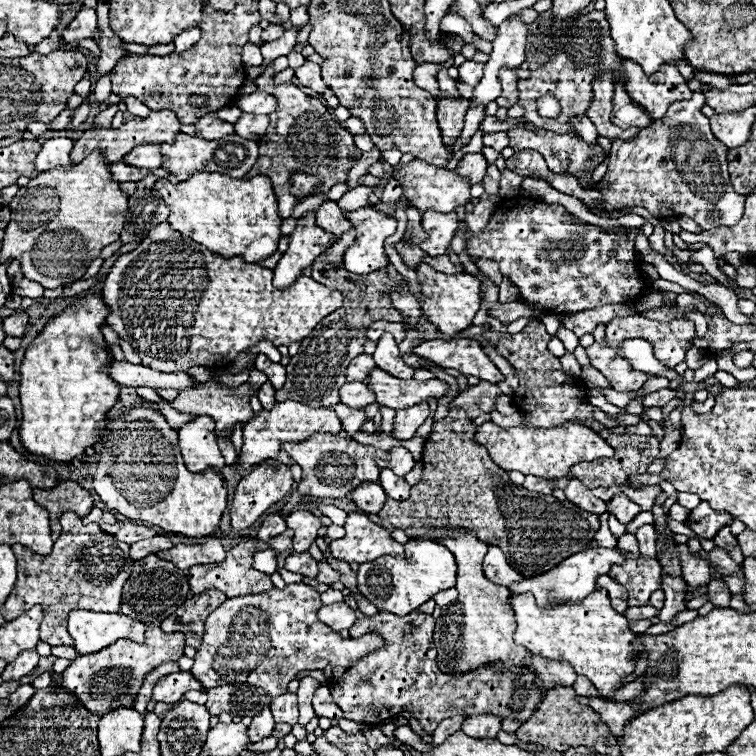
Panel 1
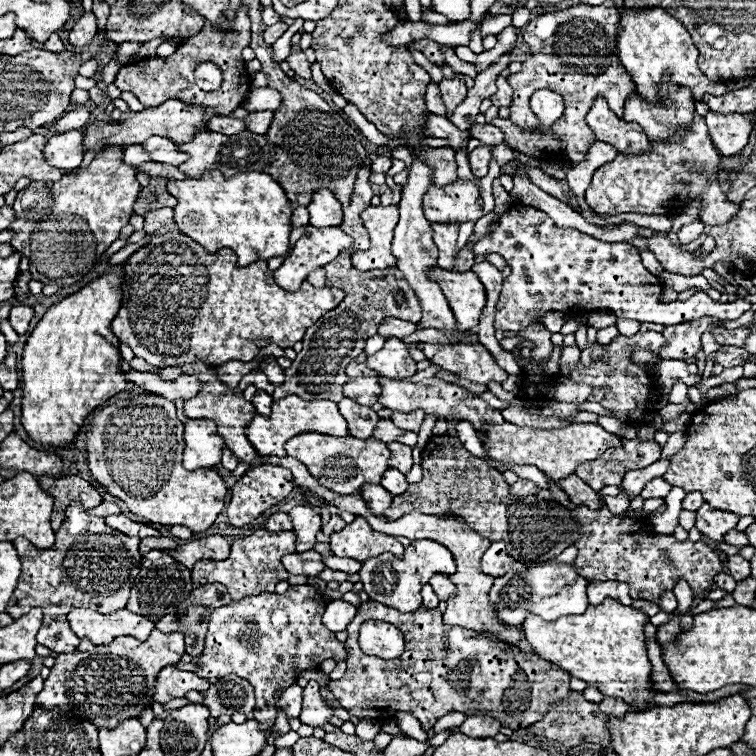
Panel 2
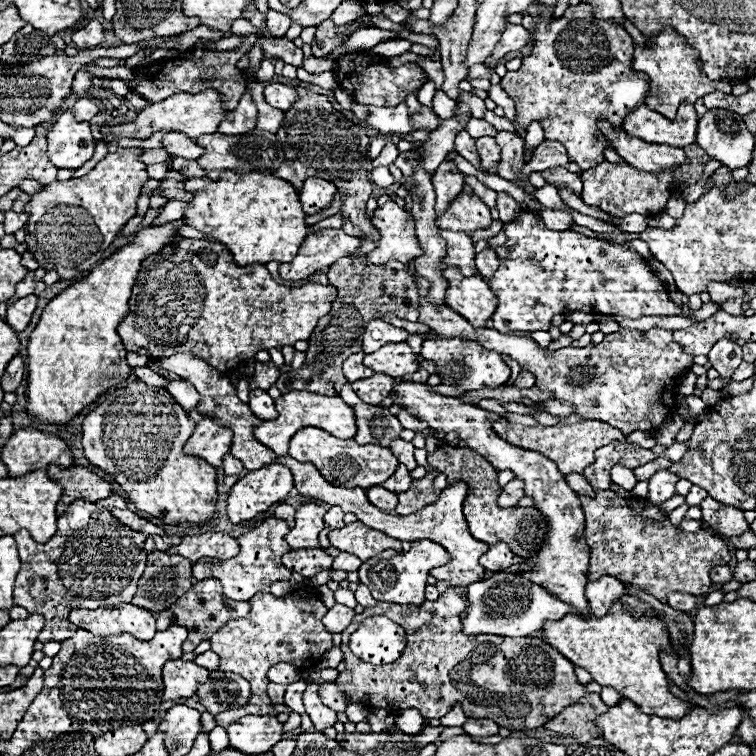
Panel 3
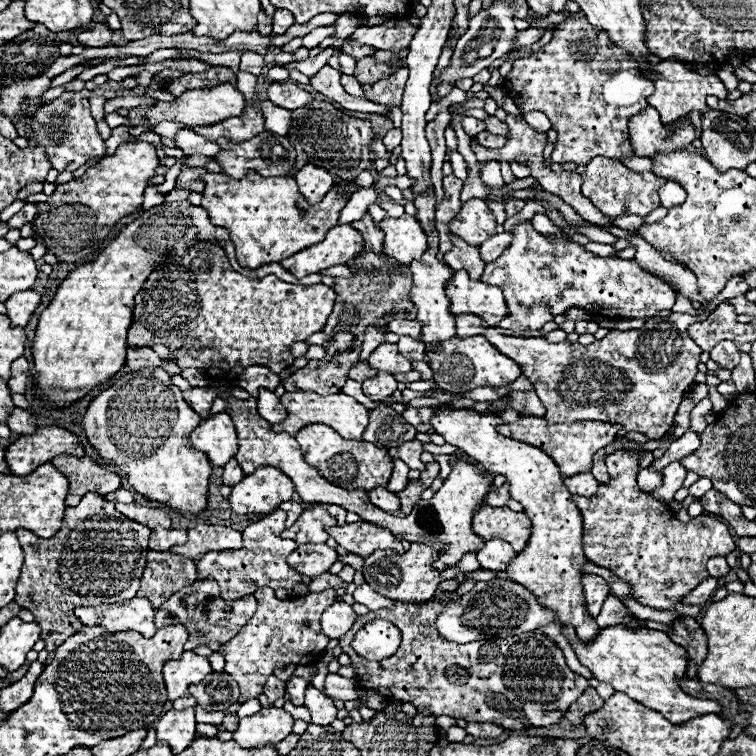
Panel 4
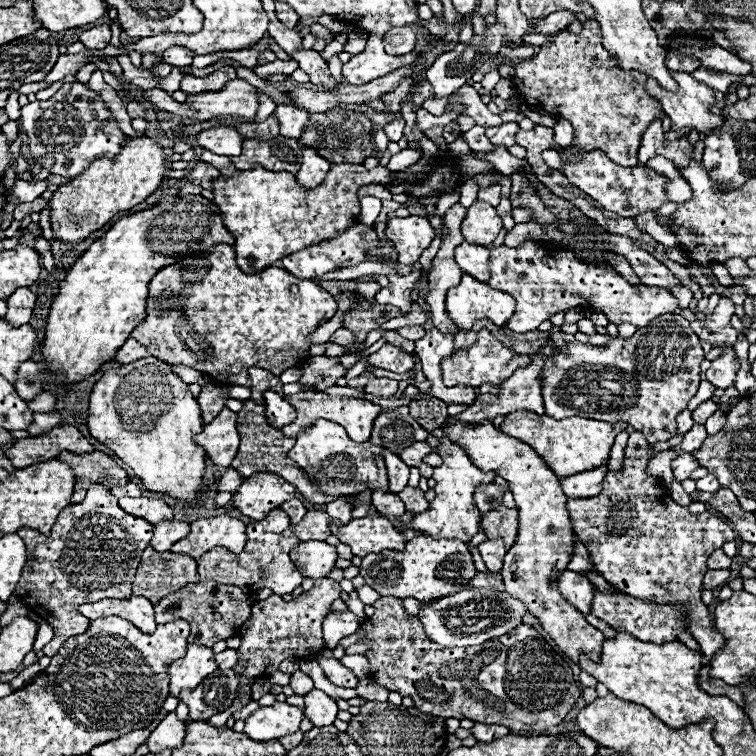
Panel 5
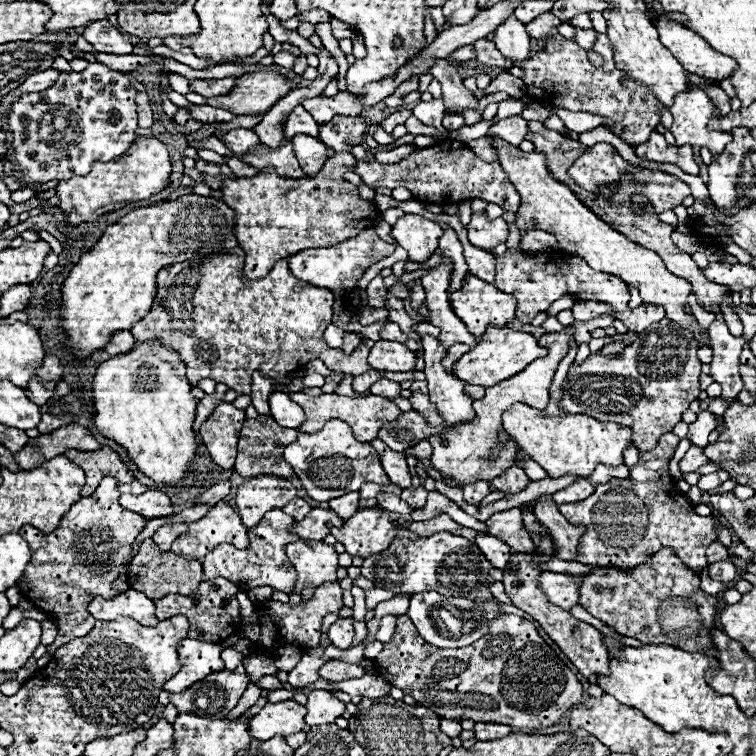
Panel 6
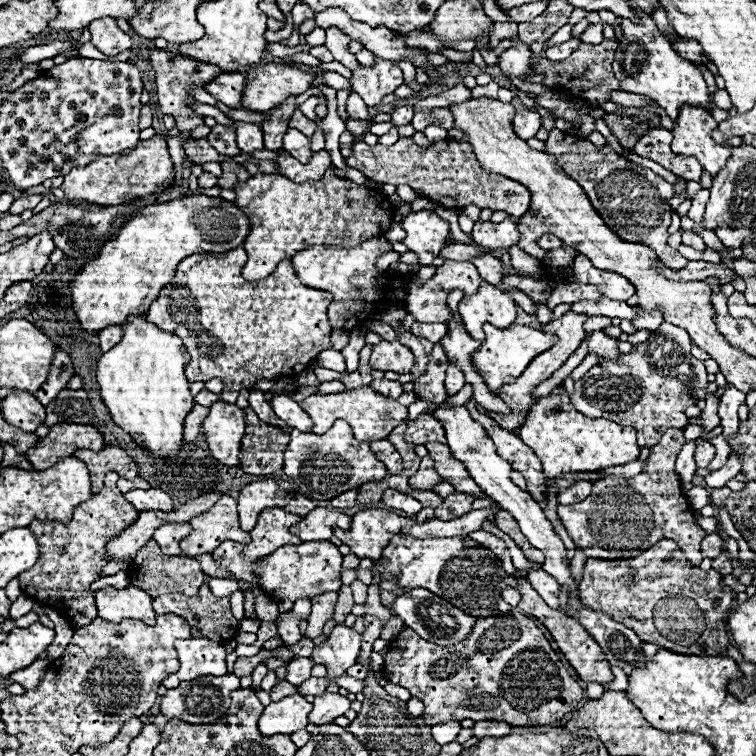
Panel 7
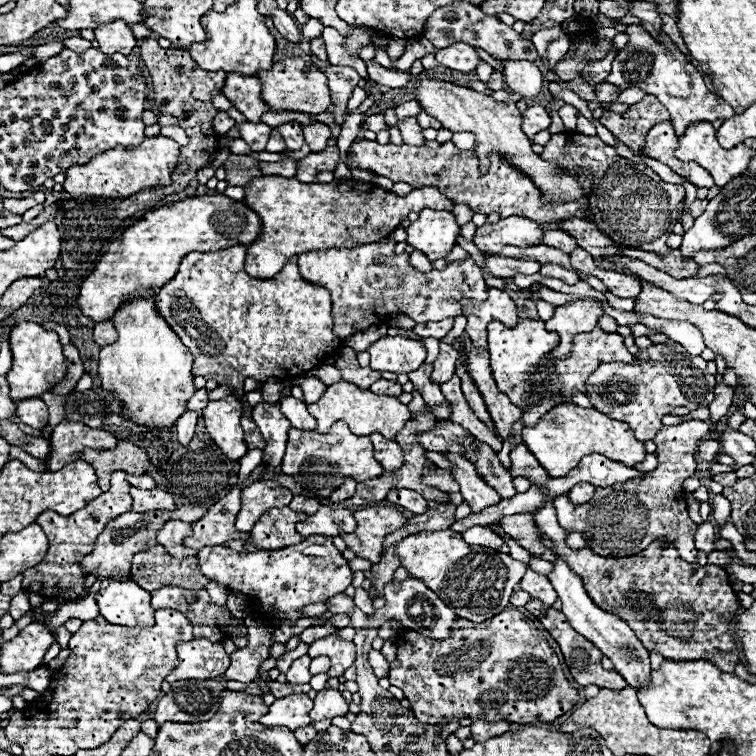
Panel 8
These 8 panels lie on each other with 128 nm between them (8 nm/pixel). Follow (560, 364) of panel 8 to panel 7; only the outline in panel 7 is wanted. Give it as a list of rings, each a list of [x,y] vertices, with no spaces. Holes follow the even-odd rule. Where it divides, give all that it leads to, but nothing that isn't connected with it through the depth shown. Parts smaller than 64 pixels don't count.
[[[484,324],[484,332],[486,332],[486,340],[482,342],[482,348],[474,352],[474,364],[478,372],[484,376],[492,392],[498,392],[504,384],[512,384],[526,370],[530,360],[534,360],[534,356],[542,354],[544,350],[550,349],[558,341],[558,337],[554,334],[546,334],[542,330],[520,326],[520,324],[514,324],[504,330],[492,324]],[[602,330],[590,332],[586,338],[588,344],[588,354],[598,354],[600,362],[604,360],[618,360],[620,350],[618,350],[618,338],[610,338],[606,336]]]

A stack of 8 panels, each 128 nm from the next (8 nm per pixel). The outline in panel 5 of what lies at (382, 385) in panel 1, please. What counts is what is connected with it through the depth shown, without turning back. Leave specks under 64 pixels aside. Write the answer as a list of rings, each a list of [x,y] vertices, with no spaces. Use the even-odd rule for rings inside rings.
[[[450,424],[448,436],[450,440],[462,444],[462,448],[468,450],[468,456],[472,458],[472,462],[480,468],[480,470],[496,470],[502,478],[508,480],[510,484],[510,492],[514,494],[516,506],[520,510],[520,520],[518,520],[518,536],[514,546],[508,550],[506,558],[504,558],[504,568],[502,568],[502,578],[506,584],[506,594],[514,596],[518,600],[522,600],[528,608],[528,612],[532,616],[536,616],[540,620],[542,630],[546,630],[546,634],[558,644],[558,648],[574,662],[578,664],[578,658],[582,654],[586,654],[590,660],[600,660],[602,656],[602,642],[604,636],[600,630],[596,630],[594,626],[590,626],[584,620],[584,614],[578,612],[574,606],[570,606],[566,600],[562,600],[560,592],[554,588],[554,576],[558,576],[558,572],[566,570],[566,564],[570,560],[572,554],[572,546],[574,546],[574,532],[572,532],[572,524],[570,518],[566,516],[566,496],[560,488],[560,480],[554,476],[554,472],[550,472],[550,468],[546,468],[544,460],[540,456],[536,456],[536,452],[526,446],[524,442],[510,438],[506,434],[502,434],[500,430],[496,430],[490,424],[478,424],[478,428],[474,428],[472,424]]]

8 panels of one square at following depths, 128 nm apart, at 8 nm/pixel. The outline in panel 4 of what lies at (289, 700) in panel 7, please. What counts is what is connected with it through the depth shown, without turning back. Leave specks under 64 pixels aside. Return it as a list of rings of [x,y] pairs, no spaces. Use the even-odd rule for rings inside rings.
[[[262,708],[254,716],[242,718],[238,730],[234,732],[234,740],[238,744],[246,744],[248,748],[258,748],[262,744],[276,744],[284,740],[294,726],[294,718],[284,708]]]

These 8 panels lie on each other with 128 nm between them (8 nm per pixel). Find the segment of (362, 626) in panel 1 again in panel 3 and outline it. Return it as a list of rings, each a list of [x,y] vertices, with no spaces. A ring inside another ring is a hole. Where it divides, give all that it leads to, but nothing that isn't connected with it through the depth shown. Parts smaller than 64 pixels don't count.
[[[446,588],[438,600],[424,600],[420,606],[378,602],[374,608],[366,608],[353,618],[350,628],[342,632],[346,670],[336,678],[336,684],[342,684],[340,690],[348,694],[352,702],[372,708],[386,708],[386,704],[400,710],[418,708],[428,720],[442,718],[458,704],[468,718],[490,718],[508,730],[544,726],[562,712],[562,708],[586,694],[584,684],[576,680],[574,664],[538,636],[522,640],[506,640],[504,636],[464,638],[462,632],[458,632],[458,614],[464,608],[462,600],[462,588]],[[374,614],[386,616],[406,630],[406,650],[392,664],[372,666],[358,660],[348,648],[350,634],[357,630],[362,618]]]

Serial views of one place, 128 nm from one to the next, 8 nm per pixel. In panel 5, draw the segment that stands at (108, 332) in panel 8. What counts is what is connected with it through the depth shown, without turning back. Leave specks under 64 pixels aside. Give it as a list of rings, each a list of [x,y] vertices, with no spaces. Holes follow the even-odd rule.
[[[128,338],[122,344],[122,348],[116,352],[116,362],[128,364],[130,360],[140,360],[142,356],[148,356],[148,350],[144,346],[140,346],[134,338]]]

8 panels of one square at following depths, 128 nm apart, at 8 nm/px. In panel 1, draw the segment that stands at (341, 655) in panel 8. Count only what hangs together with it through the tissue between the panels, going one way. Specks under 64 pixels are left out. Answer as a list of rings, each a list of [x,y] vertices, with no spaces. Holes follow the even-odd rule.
[[[334,602],[334,604],[328,604],[328,606],[322,606],[318,610],[318,618],[330,626],[334,632],[340,632],[340,630],[348,630],[356,616],[354,616],[354,610],[346,604],[346,602]]]

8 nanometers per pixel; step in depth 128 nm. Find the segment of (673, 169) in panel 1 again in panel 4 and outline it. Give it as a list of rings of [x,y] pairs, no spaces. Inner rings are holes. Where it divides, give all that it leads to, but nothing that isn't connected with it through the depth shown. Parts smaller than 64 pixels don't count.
[[[596,156],[586,164],[586,170],[582,172],[582,194],[590,198],[592,204],[606,216],[646,216],[650,210],[661,206],[658,189],[666,182],[666,178],[658,177],[652,172],[638,174],[616,160]]]

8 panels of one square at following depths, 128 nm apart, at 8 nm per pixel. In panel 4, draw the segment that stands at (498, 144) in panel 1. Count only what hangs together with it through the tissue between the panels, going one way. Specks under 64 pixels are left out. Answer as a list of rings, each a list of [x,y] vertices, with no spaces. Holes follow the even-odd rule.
[[[464,116],[464,118],[462,118],[462,128],[466,130],[466,134],[468,134],[468,136],[476,136],[476,134],[480,134],[486,126],[484,126],[484,124],[482,124],[482,120],[478,120],[478,118]]]

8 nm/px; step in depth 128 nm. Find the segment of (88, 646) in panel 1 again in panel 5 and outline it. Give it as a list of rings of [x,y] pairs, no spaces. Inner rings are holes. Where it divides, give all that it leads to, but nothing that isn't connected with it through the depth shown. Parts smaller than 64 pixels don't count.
[[[130,596],[124,600],[104,598],[98,602],[88,602],[78,606],[78,612],[86,616],[88,620],[106,618],[106,616],[122,616],[124,620],[130,620],[142,632],[154,632],[158,626],[154,620],[154,606],[144,596]]]

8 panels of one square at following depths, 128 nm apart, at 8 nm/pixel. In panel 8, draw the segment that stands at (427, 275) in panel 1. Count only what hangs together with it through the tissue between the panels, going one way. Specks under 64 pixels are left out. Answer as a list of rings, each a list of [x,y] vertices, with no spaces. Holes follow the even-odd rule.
[[[490,288],[486,300],[462,300],[462,312],[468,318],[466,334],[476,348],[486,348],[486,326],[490,320],[502,320],[508,328],[516,326],[520,319],[514,300],[498,288]]]

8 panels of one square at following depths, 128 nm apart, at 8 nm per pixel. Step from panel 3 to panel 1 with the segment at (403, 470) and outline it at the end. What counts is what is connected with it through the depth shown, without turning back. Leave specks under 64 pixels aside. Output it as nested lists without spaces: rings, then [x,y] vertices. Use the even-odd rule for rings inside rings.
[[[382,468],[380,486],[388,494],[388,498],[394,498],[394,500],[406,500],[406,496],[410,494],[410,484],[400,476],[394,476],[390,468]]]

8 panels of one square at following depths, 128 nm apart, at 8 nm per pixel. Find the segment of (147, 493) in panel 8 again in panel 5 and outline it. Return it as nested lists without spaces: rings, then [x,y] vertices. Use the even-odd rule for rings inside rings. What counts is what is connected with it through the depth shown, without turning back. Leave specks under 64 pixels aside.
[[[124,496],[118,500],[118,504],[124,512],[130,512],[132,516],[142,516],[144,520],[150,520],[150,524],[158,524],[160,520],[172,520],[172,508],[156,498]]]

